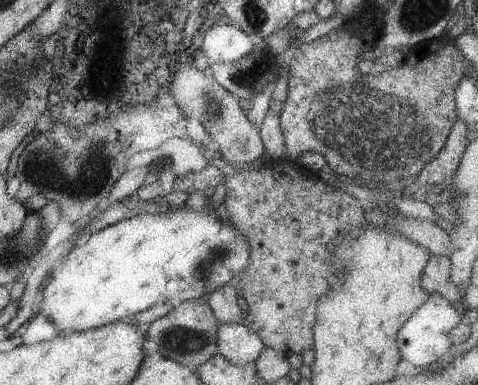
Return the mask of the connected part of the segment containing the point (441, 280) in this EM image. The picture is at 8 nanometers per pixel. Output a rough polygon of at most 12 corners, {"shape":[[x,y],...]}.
{"shape":[[430,254],[421,286],[460,307],[462,291],[450,283],[449,258]]}

